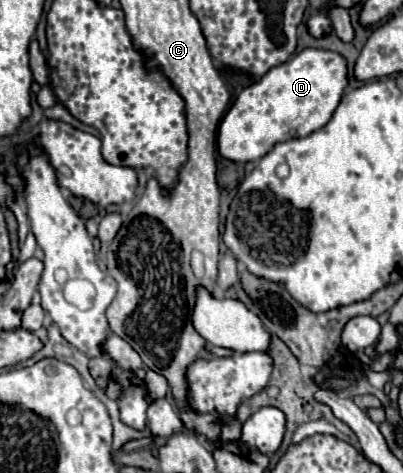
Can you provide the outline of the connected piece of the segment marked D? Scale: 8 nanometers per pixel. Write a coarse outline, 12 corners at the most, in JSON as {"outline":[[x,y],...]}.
{"outline":[[304,49],[238,95],[220,155],[264,157],[318,131],[346,87],[342,55]]}

